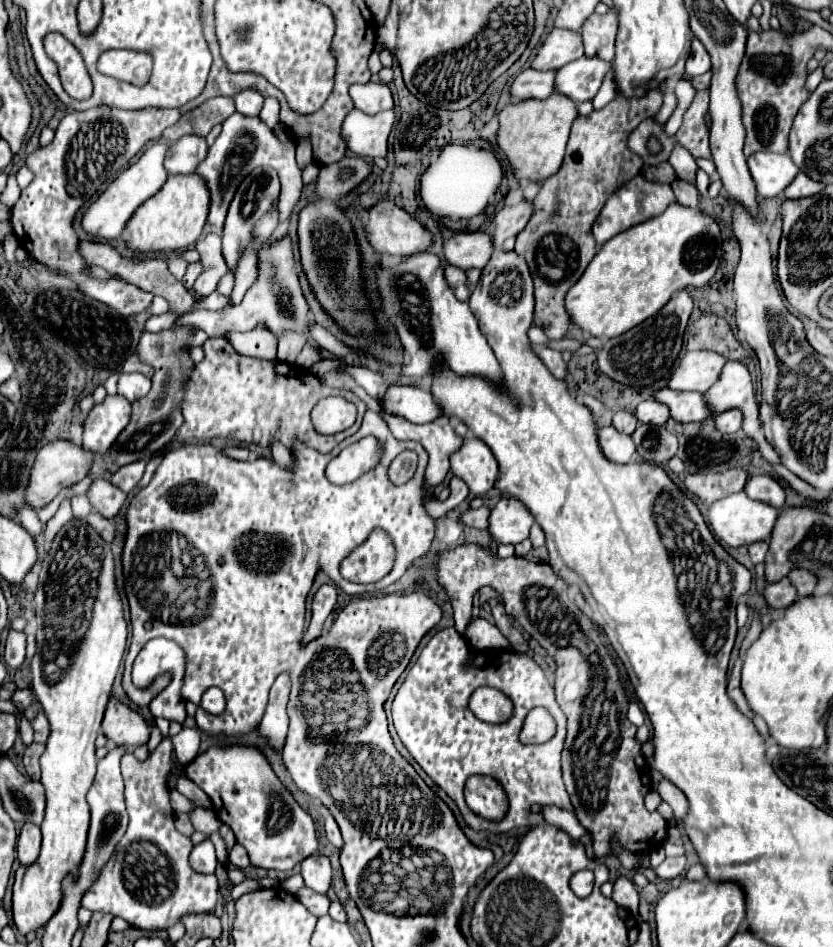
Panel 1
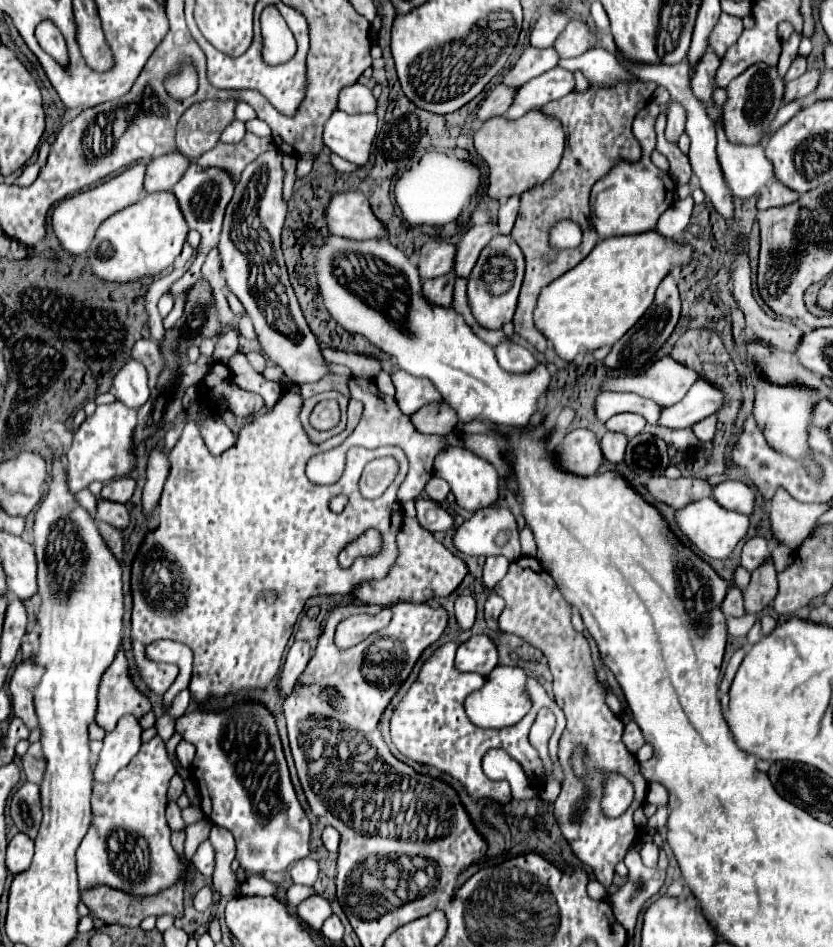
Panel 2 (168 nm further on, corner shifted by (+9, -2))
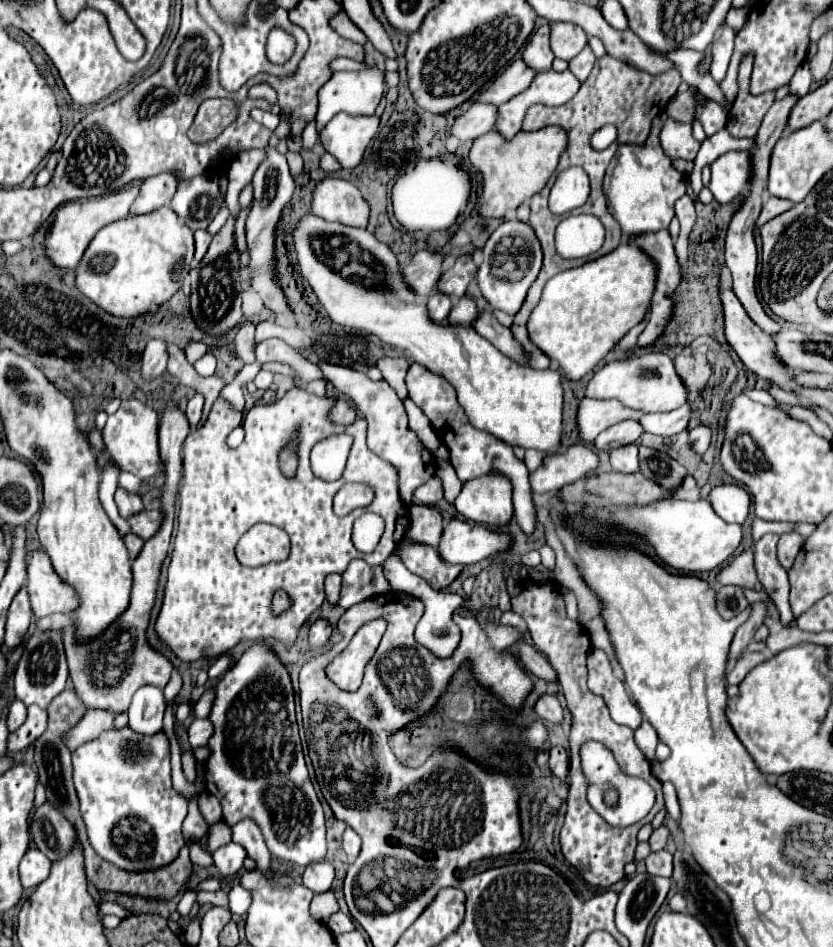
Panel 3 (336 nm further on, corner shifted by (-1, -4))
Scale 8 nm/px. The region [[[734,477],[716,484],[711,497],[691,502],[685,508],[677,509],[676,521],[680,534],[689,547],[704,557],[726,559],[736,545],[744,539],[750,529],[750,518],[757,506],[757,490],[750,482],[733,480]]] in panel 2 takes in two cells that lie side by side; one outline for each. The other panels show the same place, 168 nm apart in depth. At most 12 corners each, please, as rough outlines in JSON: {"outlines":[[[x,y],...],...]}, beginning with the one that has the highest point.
{"outlines":[[[750,482],[716,484],[711,497],[723,509],[750,515],[758,500]],[[714,497],[675,515],[686,544],[729,558],[750,529],[749,515]]]}

